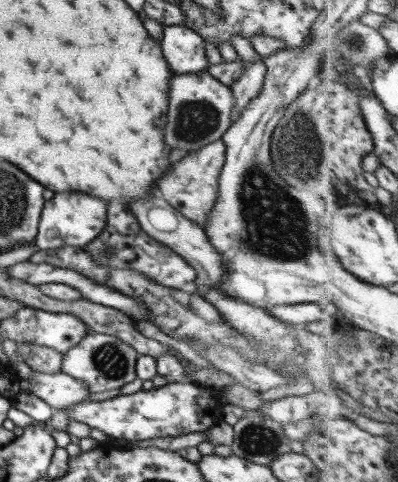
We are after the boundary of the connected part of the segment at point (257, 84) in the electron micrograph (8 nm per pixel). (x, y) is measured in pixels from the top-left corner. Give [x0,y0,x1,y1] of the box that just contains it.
[229,62,267,124]

